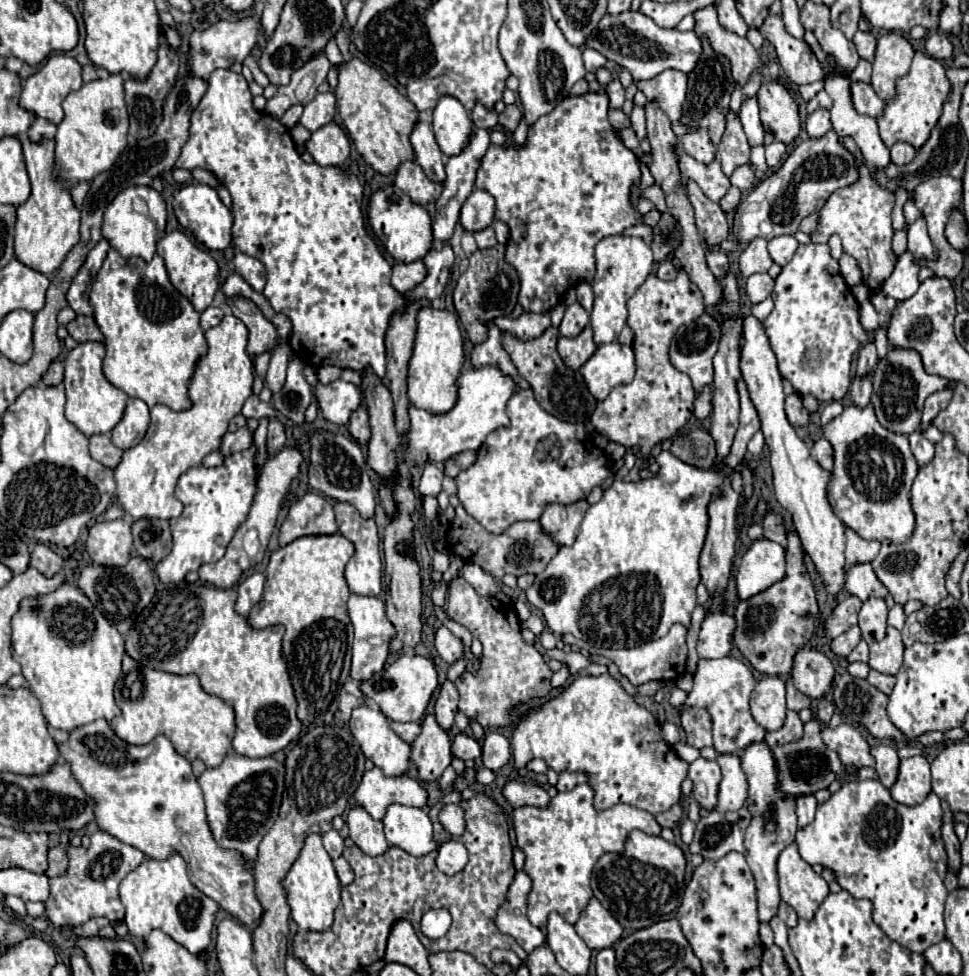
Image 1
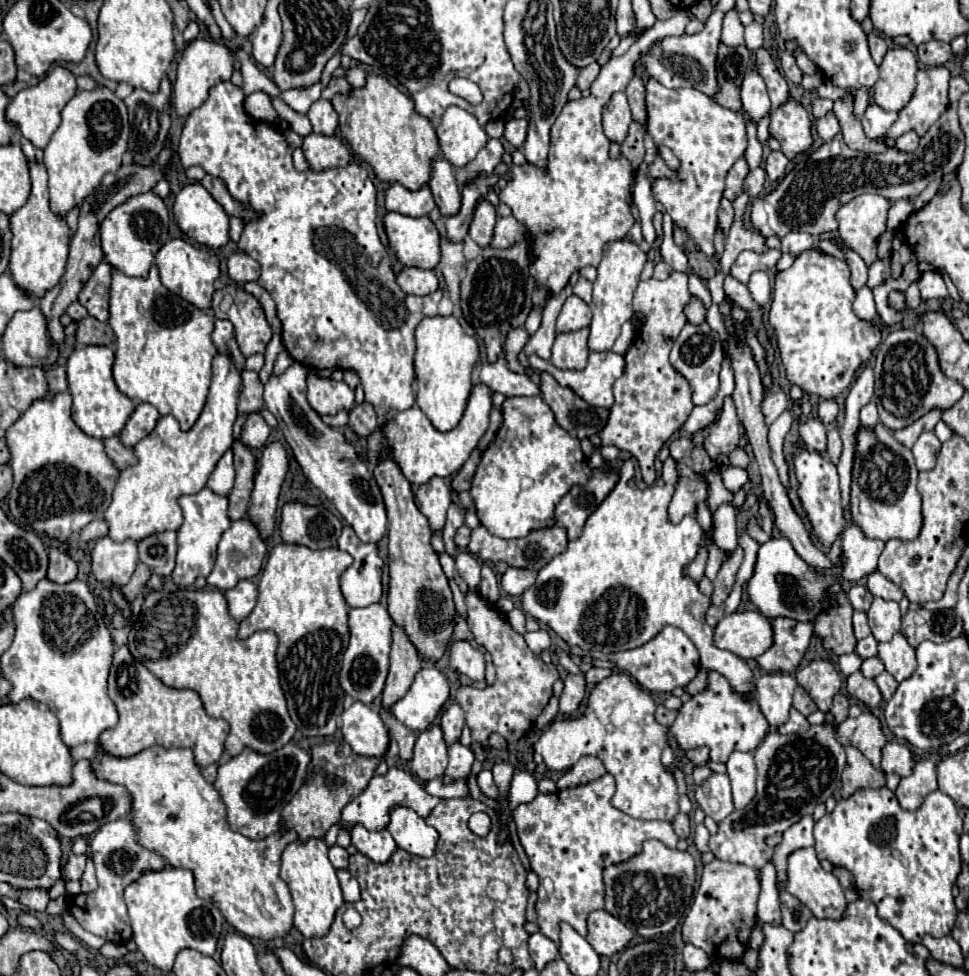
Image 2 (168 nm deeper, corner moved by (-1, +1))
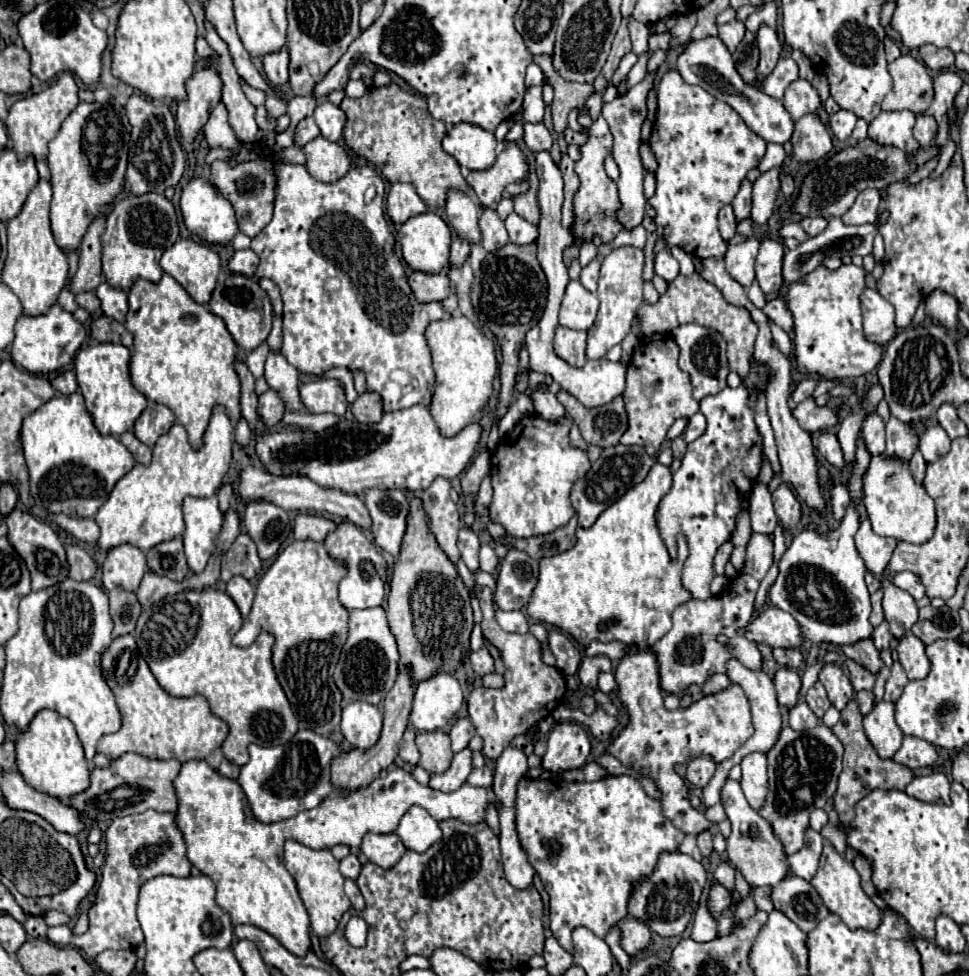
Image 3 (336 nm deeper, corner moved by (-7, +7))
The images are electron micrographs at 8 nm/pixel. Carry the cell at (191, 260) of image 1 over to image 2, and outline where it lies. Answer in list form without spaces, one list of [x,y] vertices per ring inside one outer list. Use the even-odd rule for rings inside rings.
[[[172,239],[156,253],[156,265],[160,271],[162,283],[170,291],[174,291],[176,295],[180,295],[182,299],[186,299],[188,303],[192,303],[194,307],[198,307],[202,311],[210,309],[214,281],[218,279],[218,257],[212,251],[194,247],[192,243],[188,243],[184,239]]]

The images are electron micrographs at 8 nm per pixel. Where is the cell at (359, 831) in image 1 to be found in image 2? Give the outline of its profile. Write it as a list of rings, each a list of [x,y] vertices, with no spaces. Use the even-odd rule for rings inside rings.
[[[356,825],[350,831],[350,835],[352,835],[352,845],[358,849],[358,853],[366,855],[368,859],[372,859],[376,863],[386,863],[390,859],[390,855],[398,849],[398,845],[392,839],[392,835],[388,833],[388,829],[368,831],[362,825]]]

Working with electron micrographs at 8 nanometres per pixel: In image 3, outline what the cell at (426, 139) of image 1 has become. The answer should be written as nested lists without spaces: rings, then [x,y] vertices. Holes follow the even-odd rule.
[[[448,189],[446,197],[446,215],[456,229],[456,233],[470,243],[480,241],[480,231],[478,231],[478,207],[470,199],[466,191],[460,189]]]

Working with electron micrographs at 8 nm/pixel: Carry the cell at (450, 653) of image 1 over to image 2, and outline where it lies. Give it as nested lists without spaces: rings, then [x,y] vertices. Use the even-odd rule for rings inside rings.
[[[456,641],[450,649],[450,665],[458,669],[462,675],[468,675],[472,681],[484,681],[484,655],[468,641]]]

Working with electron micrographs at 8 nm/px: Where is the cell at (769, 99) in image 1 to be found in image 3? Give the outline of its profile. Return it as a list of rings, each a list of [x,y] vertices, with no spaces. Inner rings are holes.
[[[808,113],[794,123],[792,157],[800,163],[816,161],[832,149],[832,139],[816,113]]]

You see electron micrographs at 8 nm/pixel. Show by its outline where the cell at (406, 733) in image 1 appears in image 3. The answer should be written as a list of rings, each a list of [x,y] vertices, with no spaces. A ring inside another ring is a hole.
[[[408,727],[408,729],[404,731],[402,743],[400,743],[400,757],[402,757],[406,763],[410,763],[410,765],[416,765],[418,759],[420,759],[418,749],[416,749],[416,745],[414,745],[414,735],[416,735],[414,729]]]

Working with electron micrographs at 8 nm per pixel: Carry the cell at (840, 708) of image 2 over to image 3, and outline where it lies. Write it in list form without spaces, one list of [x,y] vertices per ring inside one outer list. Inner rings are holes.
[[[858,691],[856,695],[854,695],[854,699],[858,701],[858,709],[860,709],[860,713],[864,715],[864,713],[870,713],[870,709],[872,709],[872,705],[874,705],[874,699],[872,699],[874,695],[872,695],[872,691]]]

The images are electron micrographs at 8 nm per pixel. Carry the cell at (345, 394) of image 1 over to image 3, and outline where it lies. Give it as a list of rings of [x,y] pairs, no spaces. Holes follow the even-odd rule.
[[[336,379],[304,383],[300,387],[300,397],[310,413],[334,413],[342,417],[348,409],[344,389]]]

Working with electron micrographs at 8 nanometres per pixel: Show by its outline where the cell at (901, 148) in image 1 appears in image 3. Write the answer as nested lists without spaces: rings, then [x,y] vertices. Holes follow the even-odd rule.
[[[922,115],[916,119],[916,125],[914,125],[914,139],[920,143],[920,145],[930,145],[934,135],[936,135],[936,129],[938,129],[938,123],[934,121],[934,117],[928,117],[928,115]]]

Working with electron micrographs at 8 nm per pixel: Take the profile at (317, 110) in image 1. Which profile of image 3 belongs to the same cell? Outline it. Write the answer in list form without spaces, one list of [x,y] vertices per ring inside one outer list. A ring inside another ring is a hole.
[[[322,99],[314,111],[314,119],[316,119],[316,125],[320,127],[320,133],[330,139],[330,141],[340,141],[342,137],[342,129],[344,129],[344,121],[346,121],[346,115],[344,111],[330,103],[328,99]]]

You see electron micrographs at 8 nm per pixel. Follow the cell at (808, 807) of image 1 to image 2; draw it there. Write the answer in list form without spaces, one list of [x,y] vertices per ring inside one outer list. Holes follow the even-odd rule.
[[[804,817],[782,833],[782,843],[778,843],[776,853],[772,857],[774,867],[778,867],[778,885],[780,887],[786,885],[786,859],[788,859],[788,855],[798,851],[798,849],[814,845],[812,827],[814,827],[812,817]]]

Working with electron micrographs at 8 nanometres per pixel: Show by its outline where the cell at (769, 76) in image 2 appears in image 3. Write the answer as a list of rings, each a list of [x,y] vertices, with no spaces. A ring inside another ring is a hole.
[[[798,79],[792,85],[788,85],[782,103],[784,109],[790,113],[790,117],[796,121],[804,113],[816,113],[820,105],[820,97],[806,79]]]

